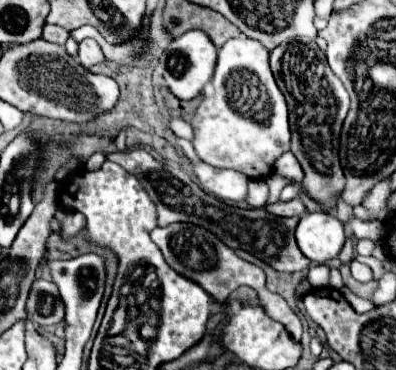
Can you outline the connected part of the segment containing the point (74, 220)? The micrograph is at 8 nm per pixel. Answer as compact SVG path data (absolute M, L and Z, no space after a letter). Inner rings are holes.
M63 207L57 209L55 217L57 217L57 221L61 223L59 235L61 235L61 239L65 239L65 241L69 241L71 237L75 237L75 235L85 227L85 217L81 217L81 213L73 213L73 211L67 211L67 209L63 209Z

